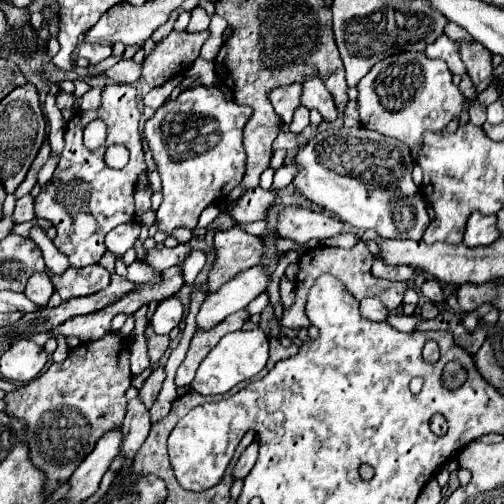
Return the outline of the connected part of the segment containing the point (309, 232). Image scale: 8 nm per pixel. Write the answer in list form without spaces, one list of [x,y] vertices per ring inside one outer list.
[[[287,206],[279,214],[279,224],[275,230],[279,232],[279,236],[289,238],[297,244],[305,244],[309,240],[323,242],[331,236],[341,234],[343,222],[323,212],[315,212],[299,206]]]

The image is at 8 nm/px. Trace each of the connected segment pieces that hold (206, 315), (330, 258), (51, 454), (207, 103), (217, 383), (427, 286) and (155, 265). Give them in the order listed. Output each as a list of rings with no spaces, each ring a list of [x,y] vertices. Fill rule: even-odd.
[[[253,266],[239,272],[239,276],[223,284],[219,292],[207,296],[197,314],[197,328],[209,330],[225,320],[229,314],[245,308],[253,298],[267,290],[269,280],[271,274],[263,266]]]
[[[359,240],[351,250],[343,250],[343,248],[329,248],[329,246],[317,246],[313,250],[307,250],[301,260],[299,260],[299,274],[297,274],[297,298],[295,304],[291,308],[287,308],[283,312],[281,318],[281,326],[287,328],[309,328],[309,318],[305,314],[305,302],[307,302],[307,292],[311,290],[311,286],[315,284],[315,280],[319,278],[319,274],[331,274],[335,278],[339,278],[345,288],[357,298],[379,298],[387,310],[395,310],[401,302],[403,302],[403,292],[407,288],[407,282],[391,282],[391,280],[381,280],[375,278],[371,274],[371,264],[373,264],[373,256],[367,250],[367,244],[363,240]]]
[[[107,332],[107,336],[95,342],[79,344],[69,350],[69,356],[63,362],[53,362],[47,372],[5,396],[5,412],[27,420],[31,460],[47,474],[46,496],[50,497],[61,482],[69,478],[77,468],[77,458],[85,458],[103,432],[121,426],[129,384],[131,370],[127,342],[117,332]]]
[[[195,86],[195,88],[183,90],[177,96],[177,100],[165,102],[155,112],[155,116],[145,122],[143,136],[149,144],[149,150],[153,152],[153,162],[163,182],[163,202],[157,208],[157,222],[161,232],[171,232],[177,226],[193,230],[199,214],[213,202],[225,200],[229,192],[243,180],[245,150],[241,144],[241,132],[249,118],[251,118],[251,108],[225,100],[217,86],[211,86],[211,88]]]
[[[261,328],[243,332],[229,332],[219,340],[219,344],[203,358],[195,380],[191,382],[191,388],[199,394],[225,394],[233,386],[237,386],[243,380],[251,380],[255,374],[259,374],[269,358],[269,338]]]
[[[425,280],[419,290],[421,290],[421,294],[423,294],[427,300],[431,300],[431,302],[437,302],[437,304],[439,304],[439,302],[445,300],[443,288],[441,288],[441,284],[439,284],[437,280]]]
[[[179,244],[175,248],[151,248],[151,250],[145,250],[143,260],[147,260],[147,264],[153,270],[163,272],[165,268],[179,264],[187,254],[189,254],[189,248],[185,244]]]

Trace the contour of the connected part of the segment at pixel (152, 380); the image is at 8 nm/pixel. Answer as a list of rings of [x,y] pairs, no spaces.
[[[157,366],[153,368],[151,376],[145,380],[145,386],[139,390],[139,396],[141,400],[151,408],[153,402],[157,400],[159,392],[161,392],[161,386],[163,386],[163,380],[165,380],[165,368],[163,366]]]

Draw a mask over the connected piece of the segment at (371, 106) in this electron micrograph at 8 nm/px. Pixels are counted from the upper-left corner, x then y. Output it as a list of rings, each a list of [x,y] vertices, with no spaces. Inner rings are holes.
[[[403,52],[377,62],[357,84],[359,118],[369,130],[393,136],[411,148],[417,162],[423,146],[423,132],[441,132],[451,120],[459,118],[467,98],[451,82],[451,72],[443,60],[431,60],[423,52]]]

